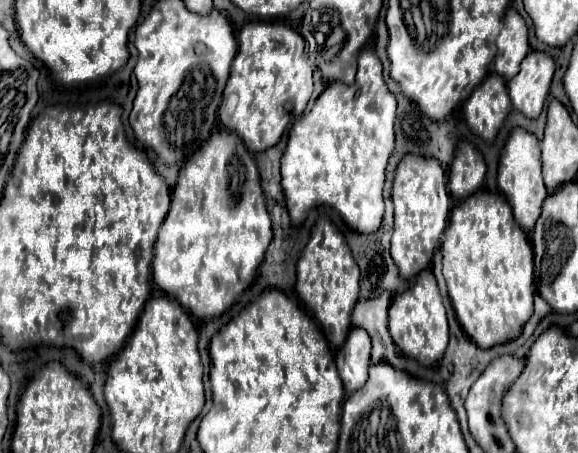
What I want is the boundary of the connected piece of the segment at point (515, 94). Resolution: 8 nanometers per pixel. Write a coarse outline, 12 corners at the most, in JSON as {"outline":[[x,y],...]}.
{"outline":[[529,52],[507,82],[513,106],[539,118],[555,64]]}

